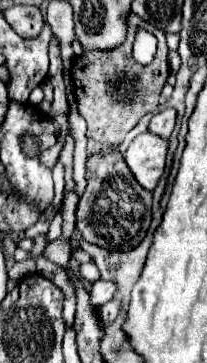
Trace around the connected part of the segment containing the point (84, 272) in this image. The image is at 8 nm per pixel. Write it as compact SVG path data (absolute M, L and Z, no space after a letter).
M93 262L81 264L79 274L81 274L81 276L87 280L87 282L95 282L95 280L99 280L99 278L101 278L101 276L99 276L99 270L95 268L95 264L93 264Z

